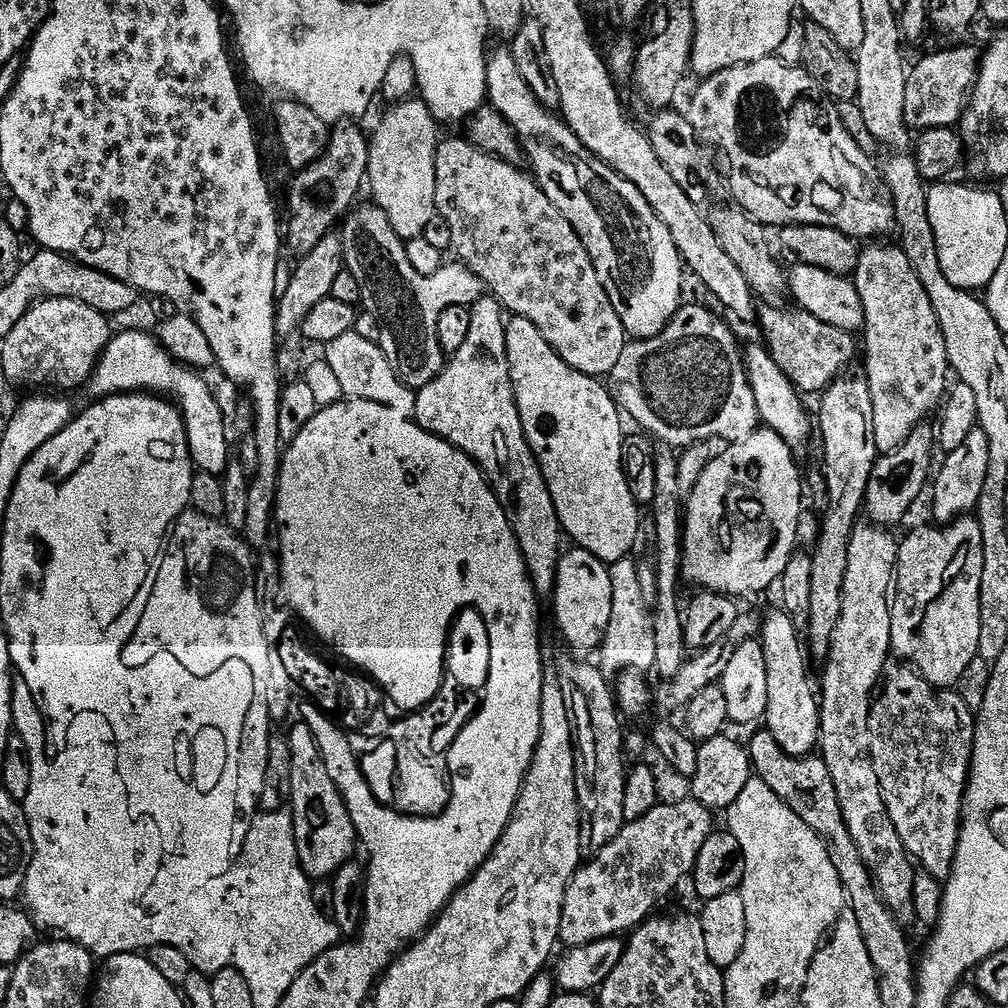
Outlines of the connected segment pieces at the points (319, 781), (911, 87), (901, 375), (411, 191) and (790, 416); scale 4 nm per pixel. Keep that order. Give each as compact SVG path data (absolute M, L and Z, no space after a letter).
M297 722L292 728L292 733L287 733L291 759L291 785L293 787L290 811L294 822L294 838L297 840L298 858L305 874L309 878L331 878L343 864L353 859L352 851L358 848L356 827L346 810L346 802L334 786L334 778L330 778L330 770L326 770L326 762L316 745L314 734L310 726L303 722Z
M948 48L937 56L924 56L916 65L911 65L908 81L906 82L906 108L904 118L909 129L927 130L929 128L950 128L959 125L964 117L964 109L968 106L968 98L972 94L972 87L980 73L982 59L981 49L976 48Z
M888 242L869 243L860 253L854 273L864 311L863 371L874 402L874 442L880 454L902 446L915 428L941 407L950 388L946 342L930 294L918 282L918 274L914 274L914 266L910 266L904 249L895 243L884 243Z
M409 98L391 105L380 125L370 132L368 141L367 187L372 187L371 199L390 218L394 234L407 242L419 240L424 235L430 218L437 216L436 179L434 158L438 135L438 122L427 104L419 98Z
M759 343L745 347L742 352L744 370L748 373L750 390L754 390L754 402L758 406L758 414L763 427L774 430L790 446L793 454L801 454L808 448L808 435L813 435L814 420L808 417L808 412L804 409L801 393L790 382L790 378L774 362L772 353L767 347Z

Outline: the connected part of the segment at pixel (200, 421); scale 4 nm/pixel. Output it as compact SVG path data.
M120 332L111 337L99 356L96 368L86 383L92 398L118 396L122 392L159 394L172 401L180 410L188 435L188 449L192 463L201 472L219 477L230 463L228 457L228 432L224 429L224 412L197 369L181 364L167 352L155 335L144 332Z

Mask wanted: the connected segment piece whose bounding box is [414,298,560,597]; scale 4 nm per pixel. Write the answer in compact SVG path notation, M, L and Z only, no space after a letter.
M481 298L471 305L470 334L466 334L466 342L462 342L462 350L451 353L438 378L434 378L416 392L414 419L419 428L450 442L483 470L492 493L500 499L500 505L506 510L508 520L512 523L524 561L528 564L532 584L541 597L551 597L556 586L556 532L558 533L560 528L560 519L540 464L530 450L528 439L522 430L522 418L510 382L510 366L506 354L506 312L499 300Z

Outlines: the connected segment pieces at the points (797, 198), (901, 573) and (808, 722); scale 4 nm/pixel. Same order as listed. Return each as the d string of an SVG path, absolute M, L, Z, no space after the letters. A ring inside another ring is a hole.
M769 58L759 60L753 64L740 64L737 68L727 68L718 74L701 79L699 81L700 89L692 96L692 101L688 104L686 115L690 126L694 126L696 135L701 141L717 144L722 151L728 155L728 168L732 171L732 180L730 176L730 191L732 199L752 217L758 224L765 226L787 226L790 224L809 224L810 226L826 226L838 230L842 234L851 236L857 242L872 242L877 238L884 238L896 226L896 211L892 205L892 194L882 179L882 172L879 167L872 165L873 157L869 153L863 152L850 138L846 126L840 117L840 109L834 103L831 96L824 95L824 91L818 86L818 82L811 76L807 70L800 66L793 66L784 63L779 58Z
M971 515L961 516L959 520L954 520L945 523L943 526L936 526L940 528L916 528L912 533L909 534L905 540L901 539L898 544L898 551L896 554L896 586L894 589L894 599L892 602L892 621L890 622L890 638L892 639L892 652L895 655L900 655L902 659L909 660L911 667L915 671L919 672L920 675L924 676L935 686L935 688L943 688L945 690L955 689L956 683L962 678L962 674L966 671L966 666L970 666L970 662L974 662L974 658L980 655L978 650L978 634L980 633L980 587L982 586L982 526L979 520L973 518Z
M777 610L763 617L758 639L766 654L766 730L786 754L806 756L815 753L820 743L820 702L817 689L812 689L812 680L808 677L809 657L802 643L801 629L796 628L788 613Z

